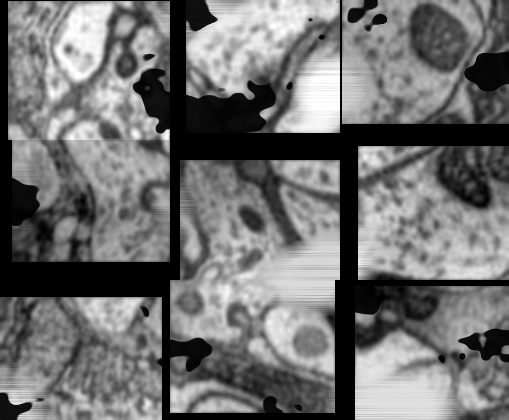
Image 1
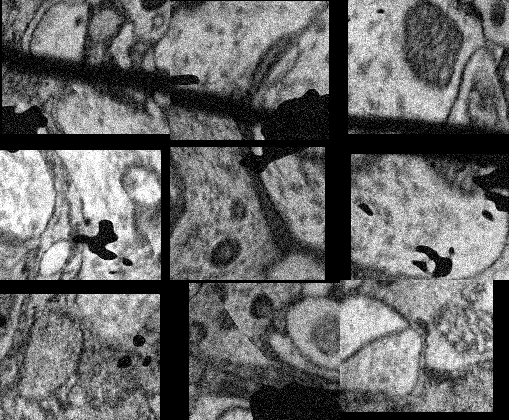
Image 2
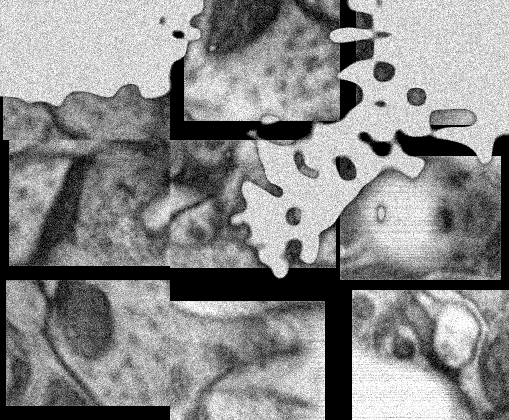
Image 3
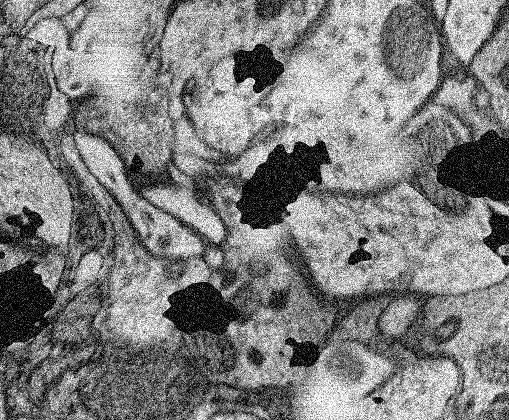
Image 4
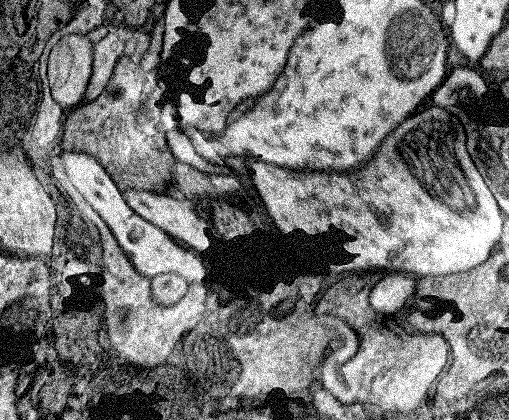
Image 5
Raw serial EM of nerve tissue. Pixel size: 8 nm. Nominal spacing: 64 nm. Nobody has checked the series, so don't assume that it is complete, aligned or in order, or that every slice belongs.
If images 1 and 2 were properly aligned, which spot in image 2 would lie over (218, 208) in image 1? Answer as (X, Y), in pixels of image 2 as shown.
(197, 135)

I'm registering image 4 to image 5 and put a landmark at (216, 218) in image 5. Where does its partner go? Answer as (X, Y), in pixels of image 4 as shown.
(218, 202)

